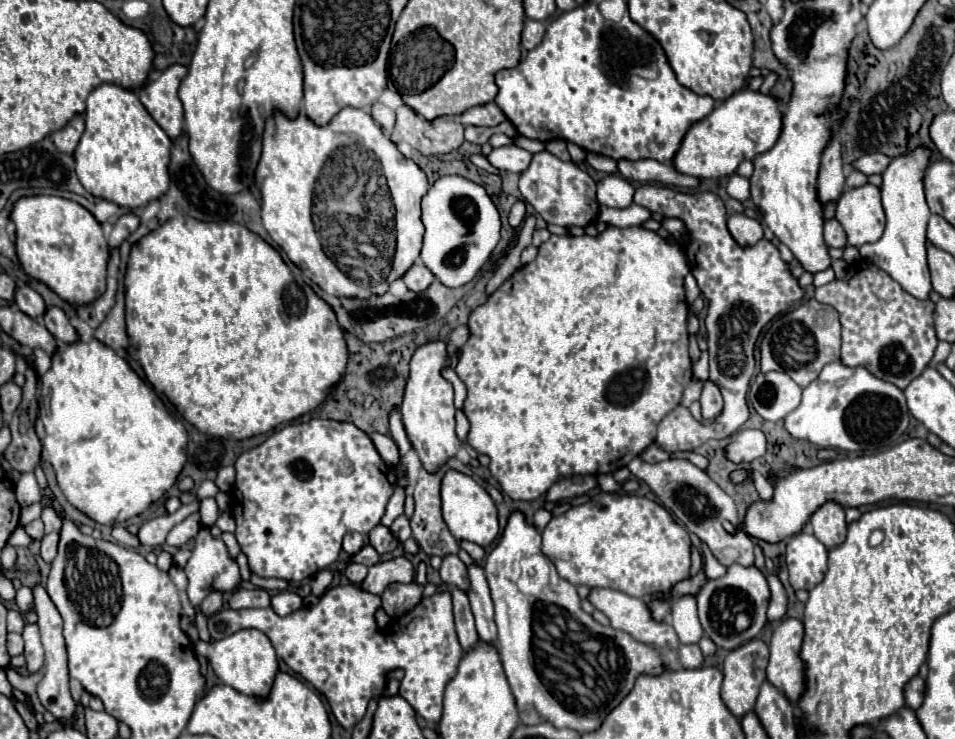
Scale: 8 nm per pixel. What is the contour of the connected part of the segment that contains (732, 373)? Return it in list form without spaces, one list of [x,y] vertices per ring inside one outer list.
[[[643,184],[635,190],[633,202],[651,212],[661,212],[667,218],[681,218],[687,224],[691,242],[683,244],[683,252],[691,264],[691,272],[699,284],[699,290],[709,300],[705,320],[711,370],[709,378],[719,388],[723,388],[725,400],[723,412],[711,422],[711,432],[717,440],[727,438],[749,418],[747,390],[755,372],[753,350],[761,328],[781,310],[787,310],[793,302],[801,300],[803,290],[771,242],[759,240],[753,248],[741,248],[733,240],[725,226],[725,206],[717,194],[687,194],[675,192],[667,186]]]

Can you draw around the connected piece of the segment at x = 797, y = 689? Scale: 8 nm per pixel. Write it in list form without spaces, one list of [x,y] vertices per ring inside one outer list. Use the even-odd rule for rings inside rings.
[[[783,618],[769,642],[771,656],[767,666],[767,680],[779,688],[793,704],[805,690],[803,664],[799,660],[801,640],[803,624],[797,618]]]

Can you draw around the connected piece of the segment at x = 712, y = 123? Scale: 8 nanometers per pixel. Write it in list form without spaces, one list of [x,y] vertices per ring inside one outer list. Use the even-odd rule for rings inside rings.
[[[749,88],[739,90],[723,100],[707,118],[689,128],[673,158],[675,170],[695,178],[731,176],[743,158],[753,160],[755,156],[767,152],[767,148],[771,148],[771,144],[779,138],[779,128],[783,128],[783,114],[781,102],[775,96],[753,92]]]

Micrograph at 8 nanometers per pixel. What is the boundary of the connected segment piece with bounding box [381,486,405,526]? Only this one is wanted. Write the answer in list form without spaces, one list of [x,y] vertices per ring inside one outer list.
[[[397,486],[395,492],[393,492],[393,496],[391,496],[391,500],[389,500],[389,504],[387,504],[387,512],[385,512],[381,524],[391,526],[391,522],[393,522],[397,516],[403,514],[403,504],[405,504],[405,490]]]

